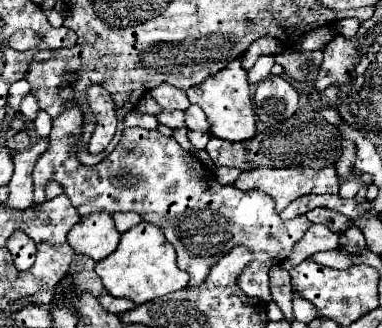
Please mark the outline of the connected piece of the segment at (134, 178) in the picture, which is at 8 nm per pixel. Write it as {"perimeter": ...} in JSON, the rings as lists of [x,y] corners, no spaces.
{"perimeter":[[[63,88],[61,98],[67,102],[65,112],[61,116],[57,116],[53,120],[53,130],[49,134],[49,142],[47,142],[47,150],[39,156],[39,160],[35,162],[33,168],[33,186],[35,186],[35,204],[45,202],[45,182],[49,180],[57,180],[59,184],[63,184],[63,192],[71,198],[73,206],[77,208],[77,212],[81,216],[91,214],[91,212],[137,212],[145,222],[151,222],[155,226],[159,226],[165,234],[165,238],[173,244],[175,252],[177,252],[177,264],[179,266],[189,266],[189,286],[199,286],[205,282],[209,268],[213,262],[217,262],[227,248],[231,248],[233,244],[249,244],[253,248],[255,254],[255,264],[253,270],[245,270],[243,272],[243,292],[251,298],[259,298],[269,302],[269,268],[273,264],[281,264],[289,252],[293,250],[295,242],[303,238],[303,234],[309,230],[311,220],[301,214],[297,218],[291,220],[281,220],[279,214],[275,212],[275,204],[273,198],[257,192],[257,190],[249,190],[243,192],[235,186],[223,186],[215,180],[215,174],[211,170],[207,170],[191,152],[185,152],[175,138],[167,138],[163,134],[159,134],[157,130],[143,130],[143,128],[125,128],[123,136],[119,140],[119,144],[115,146],[115,150],[109,154],[109,158],[101,160],[101,164],[95,166],[83,166],[77,162],[75,158],[75,144],[77,144],[77,132],[79,132],[79,124],[83,120],[83,114],[79,110],[79,106],[73,106],[73,92],[71,88]]]}

